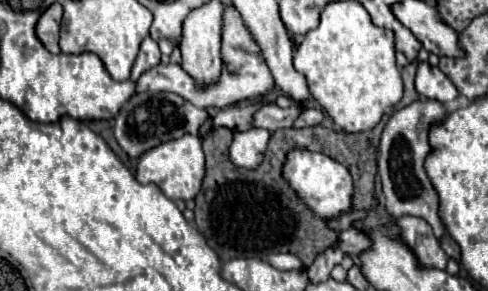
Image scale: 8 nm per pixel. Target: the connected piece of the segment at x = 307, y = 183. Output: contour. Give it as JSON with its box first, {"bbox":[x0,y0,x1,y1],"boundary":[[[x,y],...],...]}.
{"bbox":[284,150,352,218],"boundary":[[[292,150],[284,164],[284,178],[296,190],[296,194],[314,210],[320,218],[336,218],[350,206],[352,198],[352,176],[346,166],[334,162],[326,154],[320,152],[306,152],[306,150]]]}

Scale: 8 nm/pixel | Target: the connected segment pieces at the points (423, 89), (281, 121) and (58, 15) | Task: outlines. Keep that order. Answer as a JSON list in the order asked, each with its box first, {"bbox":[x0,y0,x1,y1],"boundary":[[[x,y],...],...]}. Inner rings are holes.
[{"bbox":[414,62,458,102],"boundary":[[[418,62],[414,84],[416,84],[416,90],[420,96],[434,98],[440,102],[450,102],[458,96],[458,90],[446,78],[446,74],[442,74],[440,68],[430,66],[428,62]]]},{"bbox":[252,104,302,132],"boundary":[[[264,104],[252,114],[252,126],[266,128],[268,132],[274,132],[278,128],[292,128],[292,122],[302,112],[302,106],[294,104],[290,108],[278,108],[276,104]]]},{"bbox":[36,2,62,54],"boundary":[[[54,2],[38,20],[36,24],[36,36],[44,44],[44,48],[52,54],[58,54],[58,30],[60,30],[60,20],[62,20],[62,6]]]}]

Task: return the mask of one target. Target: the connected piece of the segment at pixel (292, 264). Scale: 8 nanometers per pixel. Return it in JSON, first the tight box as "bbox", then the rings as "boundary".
{"bbox":[268,254,302,270],"boundary":[[[272,254],[268,256],[268,262],[278,268],[278,270],[300,270],[302,268],[302,260],[296,254]]]}

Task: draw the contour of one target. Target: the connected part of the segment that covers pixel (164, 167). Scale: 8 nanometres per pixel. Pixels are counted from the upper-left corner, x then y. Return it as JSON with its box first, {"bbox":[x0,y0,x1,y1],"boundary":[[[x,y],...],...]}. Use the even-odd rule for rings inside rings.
{"bbox":[136,136,204,200],"boundary":[[[182,136],[178,140],[164,142],[156,146],[154,150],[146,152],[138,164],[136,164],[136,180],[140,184],[158,184],[160,190],[170,198],[170,200],[192,200],[196,198],[204,178],[204,152],[202,152],[202,142],[196,136]]]}

